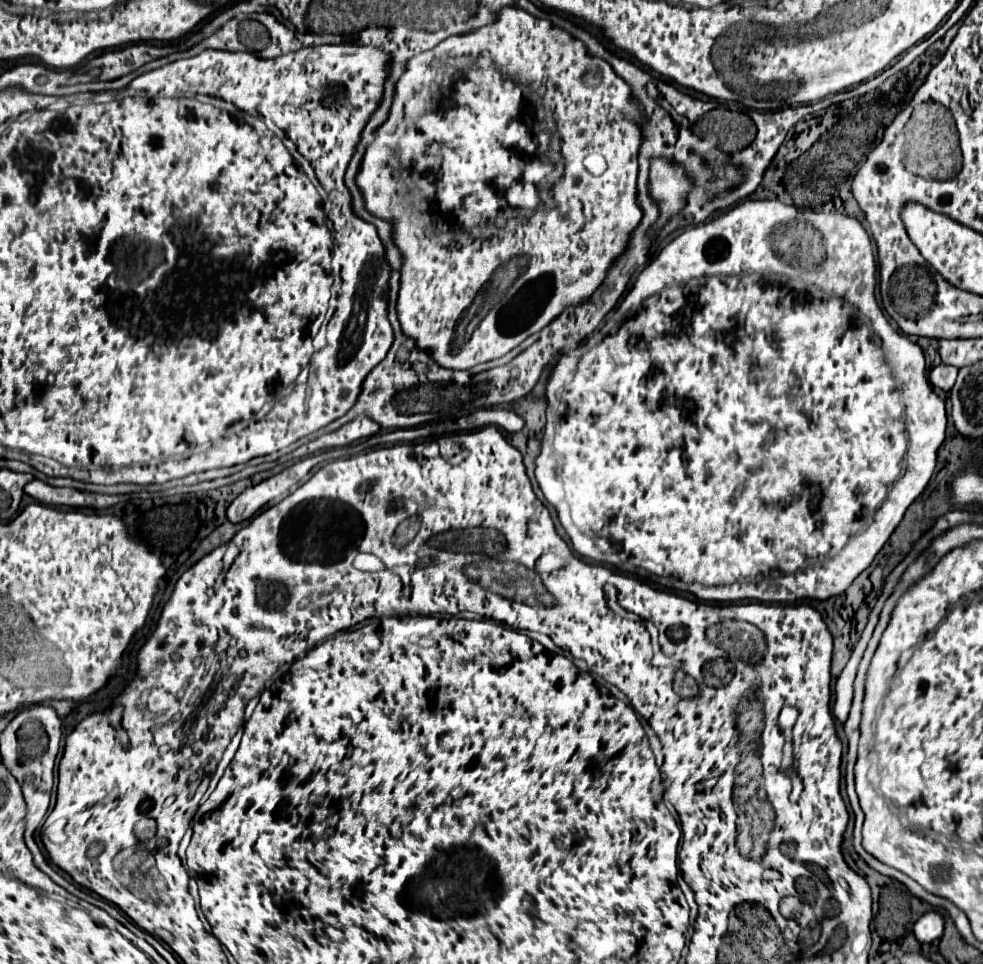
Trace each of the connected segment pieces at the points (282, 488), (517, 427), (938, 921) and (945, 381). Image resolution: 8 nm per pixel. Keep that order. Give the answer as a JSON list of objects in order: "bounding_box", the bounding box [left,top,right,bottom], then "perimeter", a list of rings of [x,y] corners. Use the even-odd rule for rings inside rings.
[{"bounding_box":[227,451,333,523],"perimeter":[[[333,451],[321,453],[321,455],[313,455],[313,457],[307,457],[307,459],[301,459],[295,465],[283,469],[281,473],[277,473],[277,475],[261,481],[259,485],[245,489],[227,507],[227,519],[231,523],[243,523],[243,521],[251,519],[267,503],[271,503],[273,499],[281,497],[283,493],[287,493],[289,489],[293,489],[295,485],[299,485],[315,465],[319,465],[323,461],[329,461],[329,459],[333,459]]]},{"bounding_box":[473,409,525,433],"perimeter":[[[481,409],[473,413],[473,427],[487,427],[497,425],[505,429],[507,433],[517,433],[525,427],[525,421],[514,411],[503,411],[503,409]]]},{"bounding_box":[913,911,945,943],"perimeter":[[[927,911],[919,917],[919,921],[913,927],[913,933],[919,943],[931,943],[933,939],[939,939],[945,929],[945,919],[937,911]]]},{"bounding_box":[929,365,957,391],"perimeter":[[[937,365],[931,373],[929,373],[929,383],[937,389],[943,389],[943,391],[949,391],[953,387],[957,379],[957,367],[953,365]]]}]

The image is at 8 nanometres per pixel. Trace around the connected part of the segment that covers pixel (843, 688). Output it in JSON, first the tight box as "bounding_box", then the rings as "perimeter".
{"bounding_box":[833,639,869,723],"perimeter":[[[859,639],[859,643],[855,645],[853,653],[851,653],[851,659],[847,663],[847,667],[843,669],[839,681],[837,681],[837,697],[835,697],[835,707],[833,707],[833,713],[835,717],[845,723],[847,717],[849,717],[849,709],[851,709],[851,703],[853,703],[853,681],[855,681],[855,675],[857,675],[857,667],[859,667],[859,661],[865,653],[865,647],[867,647],[869,641],[865,639]]]}

